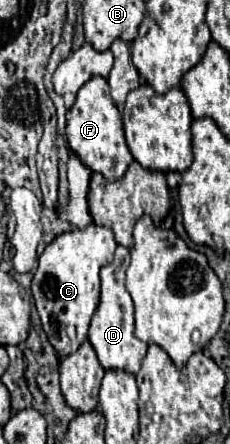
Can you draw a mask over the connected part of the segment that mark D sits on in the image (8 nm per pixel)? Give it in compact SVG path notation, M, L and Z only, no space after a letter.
M118 245L114 253L114 261L100 271L102 295L100 295L100 305L90 323L88 339L98 355L100 365L106 371L130 371L130 375L136 375L138 367L142 367L142 359L146 357L148 347L134 337L134 305L130 293L124 287L128 265L130 265L130 253L126 247Z

